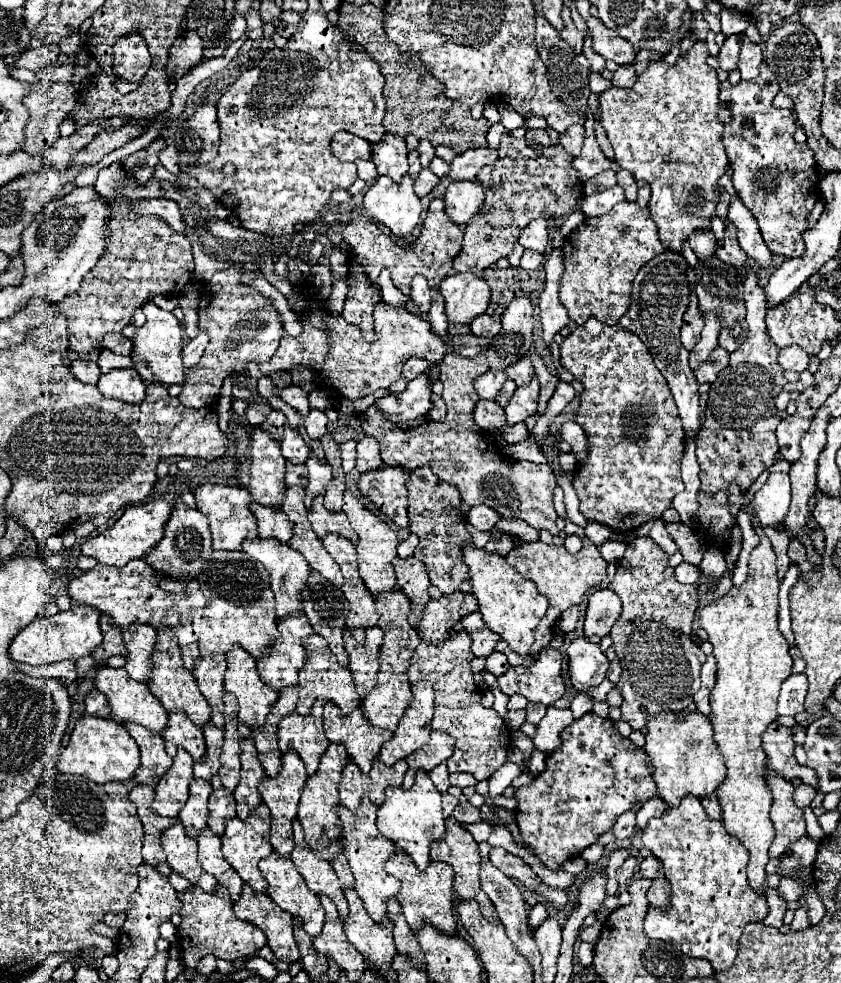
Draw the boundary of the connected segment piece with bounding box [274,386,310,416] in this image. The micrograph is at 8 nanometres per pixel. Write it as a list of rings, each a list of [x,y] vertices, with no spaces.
[[[286,386],[286,388],[274,388],[274,392],[290,406],[294,406],[302,416],[308,416],[308,394],[300,386]]]

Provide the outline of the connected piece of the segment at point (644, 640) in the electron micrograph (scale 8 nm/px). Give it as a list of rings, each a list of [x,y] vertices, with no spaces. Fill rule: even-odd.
[[[646,536],[636,538],[628,544],[626,554],[616,564],[616,576],[608,584],[612,592],[616,592],[622,600],[622,614],[616,620],[616,624],[610,630],[612,646],[618,654],[622,674],[616,684],[616,688],[622,694],[622,718],[628,720],[632,730],[642,730],[648,722],[648,718],[660,714],[660,712],[682,712],[694,702],[694,694],[700,688],[700,666],[706,660],[706,654],[690,640],[692,632],[692,620],[698,608],[696,600],[696,586],[692,584],[680,584],[674,576],[674,568],[668,564],[668,554],[658,548],[656,542],[652,542]]]

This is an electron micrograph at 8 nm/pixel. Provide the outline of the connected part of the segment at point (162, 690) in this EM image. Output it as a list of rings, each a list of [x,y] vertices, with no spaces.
[[[158,630],[158,640],[156,640],[156,648],[152,654],[152,680],[148,682],[152,694],[160,700],[160,704],[172,712],[172,710],[184,710],[186,716],[198,726],[204,728],[210,720],[210,704],[206,702],[206,698],[200,694],[198,686],[196,686],[196,678],[184,668],[182,664],[182,654],[178,646],[170,644],[170,638],[166,638],[164,634],[168,634],[168,630]]]

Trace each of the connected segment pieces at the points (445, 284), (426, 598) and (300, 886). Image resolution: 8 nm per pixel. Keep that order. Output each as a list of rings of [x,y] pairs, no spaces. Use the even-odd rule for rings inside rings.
[[[456,272],[440,284],[440,294],[446,300],[448,322],[468,324],[474,316],[486,312],[490,304],[490,286],[474,272]]]
[[[396,558],[392,562],[394,572],[396,572],[396,580],[398,580],[398,588],[410,598],[412,602],[412,614],[410,614],[410,624],[416,628],[420,624],[420,618],[424,614],[426,604],[430,602],[430,594],[428,594],[428,572],[426,566],[412,558]]]
[[[272,852],[268,858],[260,860],[258,868],[260,868],[262,876],[268,880],[268,896],[270,896],[284,912],[288,912],[288,914],[292,914],[292,916],[300,916],[300,918],[302,918],[302,924],[304,924],[302,928],[306,930],[306,934],[308,934],[310,938],[320,936],[320,932],[322,932],[322,928],[324,928],[324,908],[322,908],[318,896],[316,896],[314,892],[310,892],[308,886],[304,884],[304,878],[298,874],[294,862],[292,862],[290,858],[282,858],[282,856],[278,856],[276,852]]]

